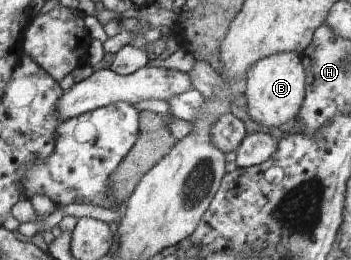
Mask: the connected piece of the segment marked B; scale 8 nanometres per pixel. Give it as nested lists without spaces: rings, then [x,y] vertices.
[[[282,52],[268,56],[258,62],[246,80],[247,112],[260,126],[270,130],[288,124],[294,120],[304,104],[306,98],[307,72],[301,54],[296,52]]]

